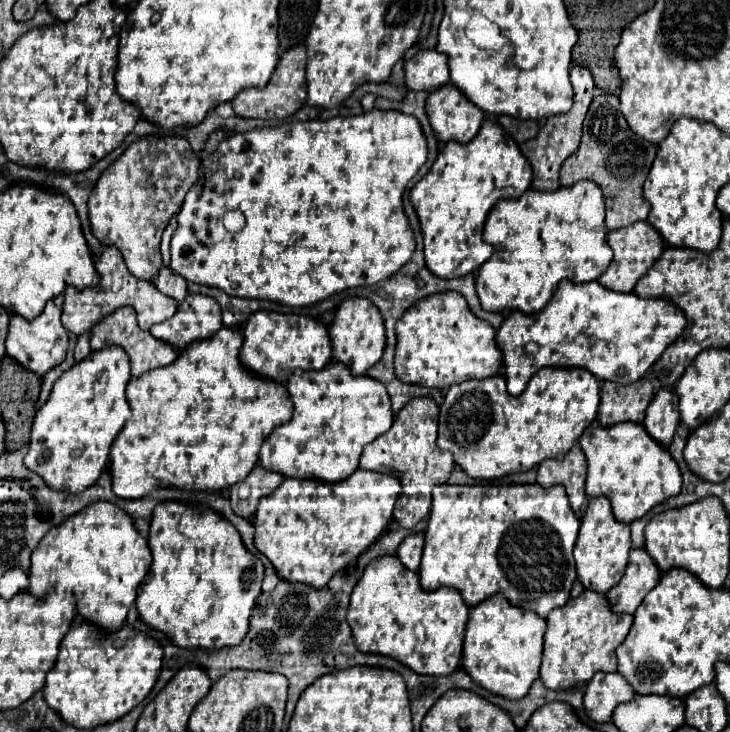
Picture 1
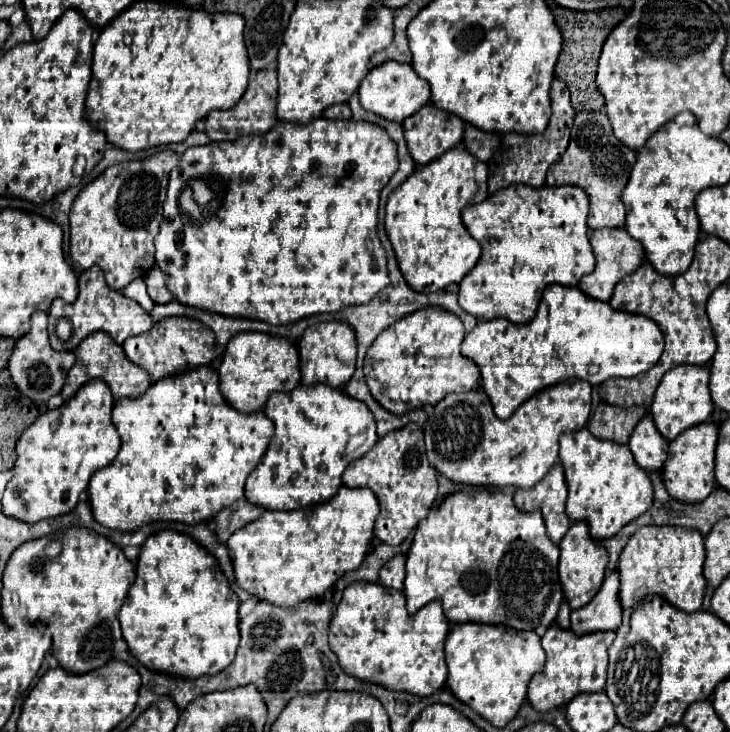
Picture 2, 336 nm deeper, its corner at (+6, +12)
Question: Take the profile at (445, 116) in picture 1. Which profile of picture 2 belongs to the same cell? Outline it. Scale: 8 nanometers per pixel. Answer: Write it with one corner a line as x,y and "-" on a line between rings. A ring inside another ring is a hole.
434,104
408,116
402,126
410,154
418,164
428,164
446,150
458,146
464,134
464,120
448,116
448,112
440,112

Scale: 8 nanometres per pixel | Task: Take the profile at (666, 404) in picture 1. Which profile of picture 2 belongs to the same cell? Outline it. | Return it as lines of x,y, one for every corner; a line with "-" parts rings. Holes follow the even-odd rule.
644,416
644,420
640,420
640,424
634,428
630,442
632,442
632,454
638,466
642,466
644,470
658,470
662,468
666,456
668,456
668,440
664,440
664,436
660,436
660,432
656,432
654,428
654,420
652,416

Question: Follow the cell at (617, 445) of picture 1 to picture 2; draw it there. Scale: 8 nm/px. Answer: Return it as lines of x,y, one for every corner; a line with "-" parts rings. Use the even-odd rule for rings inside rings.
588,428
560,436
560,462
568,484
566,514
570,520
588,520
590,534
596,540
612,538
620,528
652,506
652,482
644,468
636,466
632,452
612,440
596,440

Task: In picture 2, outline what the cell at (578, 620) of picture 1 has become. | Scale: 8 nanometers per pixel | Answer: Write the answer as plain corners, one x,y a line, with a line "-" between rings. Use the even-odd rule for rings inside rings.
556,622
542,636
542,648
546,652
546,662
542,672
536,672
528,684
528,702
538,710
546,712
556,706
568,704
580,692
600,692
606,684
608,648
614,642
614,632
590,632
578,636
576,632
560,628

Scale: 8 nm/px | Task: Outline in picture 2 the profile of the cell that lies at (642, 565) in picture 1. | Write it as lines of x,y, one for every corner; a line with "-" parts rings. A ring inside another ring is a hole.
616,570
608,572
600,592
584,608
572,610
572,630
576,634
598,632
598,630
618,630
622,622
624,608
618,598
620,574

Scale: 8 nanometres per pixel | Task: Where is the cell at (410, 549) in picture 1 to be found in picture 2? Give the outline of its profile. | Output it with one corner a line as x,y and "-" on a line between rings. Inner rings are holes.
404,554
392,556
392,560
388,560
388,564
384,564
384,568
380,570
378,582
388,586
388,588
402,590
404,576
406,576
406,568
404,566
406,566
406,556

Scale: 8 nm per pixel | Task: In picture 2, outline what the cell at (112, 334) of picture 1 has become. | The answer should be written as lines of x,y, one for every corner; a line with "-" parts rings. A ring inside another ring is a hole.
94,332
92,336
86,336
86,340
80,342
80,348
76,348
74,354
76,354
76,364
70,368
68,380
66,380
64,388
62,388
64,400
68,400
82,384
86,384
92,378
102,378
110,386
114,400
120,400
124,396
136,398
136,396
144,394
144,390
152,382
152,380
148,380
148,372
144,372
140,366
132,364
124,356
124,348
114,344
112,336
104,336
104,332

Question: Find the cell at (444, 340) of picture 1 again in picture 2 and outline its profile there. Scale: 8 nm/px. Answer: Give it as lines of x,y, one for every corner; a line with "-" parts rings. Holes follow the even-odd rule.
426,308
404,316
384,330
366,354
364,376
372,396
392,414
404,414
424,404
438,404
450,392
476,388
480,370
460,352
464,336
464,324
452,312

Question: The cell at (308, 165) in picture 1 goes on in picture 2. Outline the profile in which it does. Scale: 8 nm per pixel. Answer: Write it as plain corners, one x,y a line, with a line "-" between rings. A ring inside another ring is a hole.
316,118
308,124
288,124
278,122
272,130
264,134
248,134
232,142
210,142
204,146
190,146
180,164
170,174
168,184
168,200
164,204
164,220
160,222
160,232
156,236
156,266
168,274
168,288
174,298
182,304
198,306
210,312
236,316
236,318
254,318
264,320
268,324
290,324
300,318
320,314
320,312
336,312
342,306
366,304
370,302
384,286
388,286
388,266
386,266
386,250
378,238
378,202
380,192
388,184
390,176
398,170
396,142
388,136
388,132
366,120
328,120
-
216,174
220,184
220,206
216,206
216,214
206,216
200,222
192,222
180,208
180,192
198,176

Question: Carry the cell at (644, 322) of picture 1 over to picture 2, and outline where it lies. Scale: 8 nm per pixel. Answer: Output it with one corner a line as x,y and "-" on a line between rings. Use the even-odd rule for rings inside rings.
550,284
544,290
532,322
512,324
504,318
482,320
472,332
466,334
462,342
462,354
472,358
480,366
482,388
490,396
496,416
500,416
502,420
510,418
514,410
534,392
566,378
580,378
596,386
608,378
632,378
640,372
646,372
656,364
662,354
662,348
664,334
660,332
660,328
656,328
654,320
648,320
648,316
612,310
610,302
590,300
590,296
584,296
584,292
580,292
580,288
566,288
560,284

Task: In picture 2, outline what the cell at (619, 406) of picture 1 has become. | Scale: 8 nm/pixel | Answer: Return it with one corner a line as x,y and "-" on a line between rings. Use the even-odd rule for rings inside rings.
600,402
594,416
588,422
588,430
600,440
612,440
618,444
628,444
630,434
638,420
646,414
644,406
636,408
616,408
612,404

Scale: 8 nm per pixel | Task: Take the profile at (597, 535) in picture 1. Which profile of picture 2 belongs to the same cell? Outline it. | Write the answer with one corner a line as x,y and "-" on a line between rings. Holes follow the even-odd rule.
584,520
580,524
572,524
560,542
560,564
558,564
562,590
572,608
582,608
596,596
600,584
604,582
606,566
608,566
608,550
602,544
596,544
592,536
588,536
588,524
584,524

